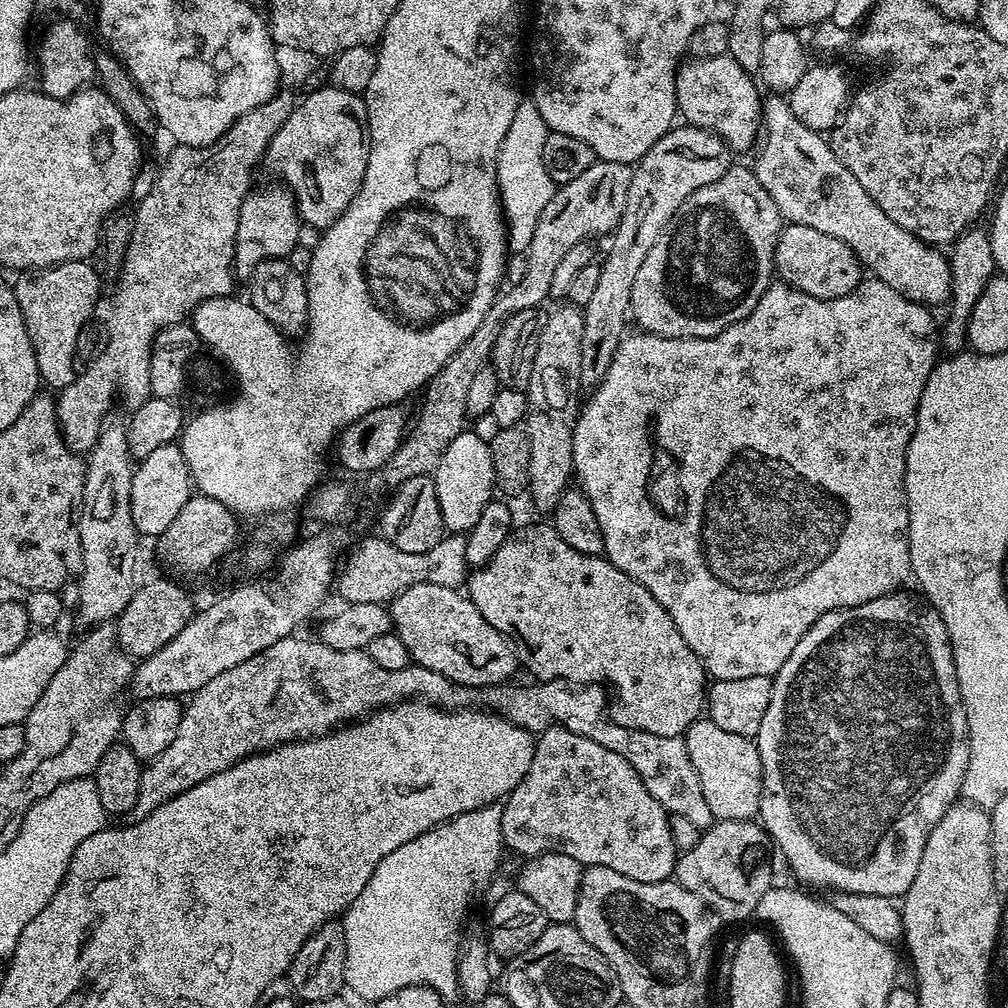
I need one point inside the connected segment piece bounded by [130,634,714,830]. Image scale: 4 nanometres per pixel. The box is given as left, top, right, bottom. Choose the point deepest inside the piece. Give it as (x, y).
(295, 688)

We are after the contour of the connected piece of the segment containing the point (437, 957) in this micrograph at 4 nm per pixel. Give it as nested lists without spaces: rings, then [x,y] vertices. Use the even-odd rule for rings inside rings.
[[[494,803],[458,814],[386,854],[342,917],[347,991],[375,1002],[403,988],[425,984],[445,1001],[457,999],[460,927],[472,895],[495,874],[504,851],[502,807]]]

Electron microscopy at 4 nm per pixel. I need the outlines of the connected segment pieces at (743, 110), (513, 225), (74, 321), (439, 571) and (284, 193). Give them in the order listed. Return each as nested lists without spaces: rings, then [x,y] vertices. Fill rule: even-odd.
[[[730,55],[693,59],[689,63],[681,63],[676,73],[676,107],[679,115],[685,116],[691,127],[706,128],[716,133],[733,153],[740,154],[753,143],[752,148],[762,132],[762,92],[753,73],[742,70],[742,66],[738,66]]]
[[[521,99],[518,110],[514,110],[510,130],[506,130],[506,138],[502,138],[502,146],[496,155],[496,187],[500,189],[500,207],[508,246],[513,253],[528,251],[534,238],[534,226],[538,226],[538,218],[542,210],[546,210],[546,202],[550,202],[558,187],[542,162],[542,146],[546,146],[549,131],[535,100]]]
[[[68,260],[64,264],[21,271],[17,275],[20,277],[14,280],[18,306],[32,339],[40,379],[53,390],[70,386],[78,375],[76,343],[100,296],[100,276],[90,265],[88,260]]]
[[[448,534],[430,550],[422,554],[406,554],[383,536],[368,536],[348,556],[334,580],[334,592],[344,599],[345,605],[374,602],[387,605],[402,590],[419,584],[433,584],[460,588],[467,581],[470,569],[466,562],[466,542],[460,534]]]
[[[287,187],[260,188],[249,191],[247,198],[242,202],[242,210],[238,214],[238,234],[236,235],[236,263],[234,272],[237,277],[249,278],[254,270],[264,260],[275,260],[277,258],[288,258],[296,248],[300,240],[300,228],[302,221],[300,212],[296,209],[296,197],[289,192]]]

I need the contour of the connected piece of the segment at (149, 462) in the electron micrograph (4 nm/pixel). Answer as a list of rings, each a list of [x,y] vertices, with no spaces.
[[[173,442],[166,446],[158,446],[154,454],[135,465],[132,474],[132,489],[130,490],[130,506],[137,533],[141,537],[159,538],[174,522],[174,517],[182,506],[186,506],[189,496],[193,495],[192,476],[186,466],[186,458],[182,454],[179,443]]]

